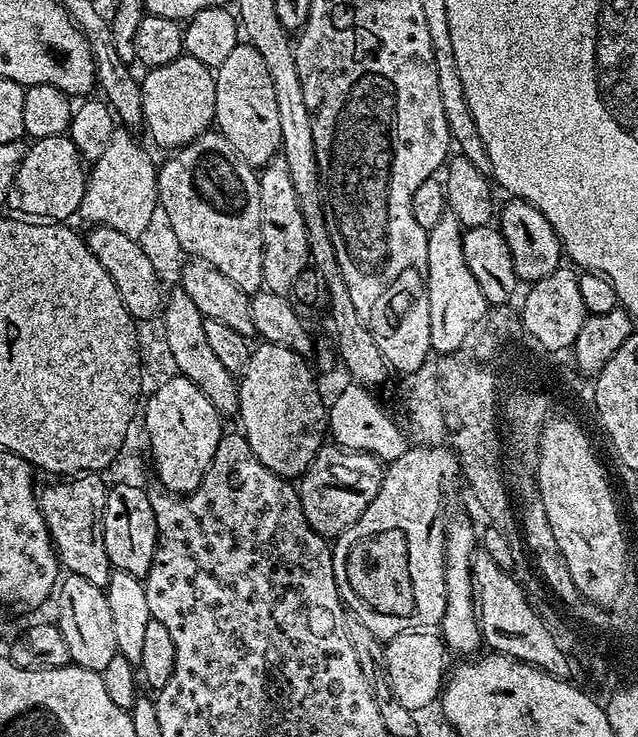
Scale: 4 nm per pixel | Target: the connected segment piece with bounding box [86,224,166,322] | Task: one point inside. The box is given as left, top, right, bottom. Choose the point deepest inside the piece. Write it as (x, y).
(122, 256)

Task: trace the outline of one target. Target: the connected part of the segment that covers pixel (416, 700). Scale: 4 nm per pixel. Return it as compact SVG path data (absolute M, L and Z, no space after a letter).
M432 630L403 632L384 644L383 661L388 671L388 685L392 688L394 698L398 698L406 710L416 714L419 713L419 708L428 708L437 703L446 683L444 656L446 657L446 645Z

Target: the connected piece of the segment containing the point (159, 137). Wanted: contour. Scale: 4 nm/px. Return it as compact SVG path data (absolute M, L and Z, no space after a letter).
M182 54L166 66L147 69L139 81L144 111L143 127L160 148L179 150L213 127L216 118L216 78L198 58Z

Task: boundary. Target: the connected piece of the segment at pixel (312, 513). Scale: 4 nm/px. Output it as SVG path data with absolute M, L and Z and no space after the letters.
M335 442L325 443L316 452L307 472L298 480L300 505L306 514L306 522L310 522L312 529L320 536L339 536L354 522L358 522L366 506L374 502L382 486L384 470L385 465L376 456L365 452L352 452Z

